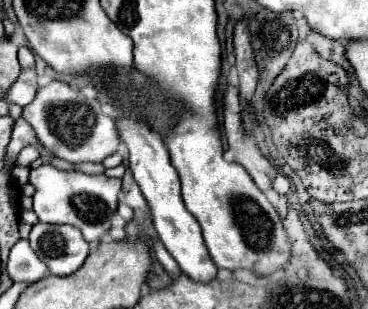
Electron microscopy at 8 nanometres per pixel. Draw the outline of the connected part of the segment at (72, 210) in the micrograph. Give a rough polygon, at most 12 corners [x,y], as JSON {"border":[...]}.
{"border":[[30,170],[40,222],[90,244],[110,228],[120,180]]}

